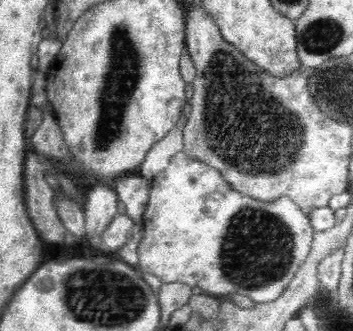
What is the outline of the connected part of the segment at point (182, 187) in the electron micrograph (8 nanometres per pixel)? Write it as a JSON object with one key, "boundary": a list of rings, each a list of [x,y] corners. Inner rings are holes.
{"boundary":[[[183,153],[175,154],[169,166],[165,168],[163,172],[156,174],[151,181],[152,185],[149,192],[148,207],[147,210],[145,210],[142,221],[145,233],[137,247],[139,259],[137,268],[141,272],[158,276],[163,283],[183,282],[189,286],[201,288],[207,295],[226,296],[230,294],[242,294],[243,296],[249,297],[255,303],[268,303],[272,300],[277,300],[280,294],[288,288],[289,282],[296,276],[300,266],[303,265],[305,258],[308,257],[308,254],[312,250],[315,231],[310,225],[307,215],[287,197],[265,202],[241,194],[239,191],[233,189],[233,187],[223,179],[221,173],[217,169],[214,169],[213,166],[209,166],[207,163],[203,163],[197,159],[189,158]]]}

